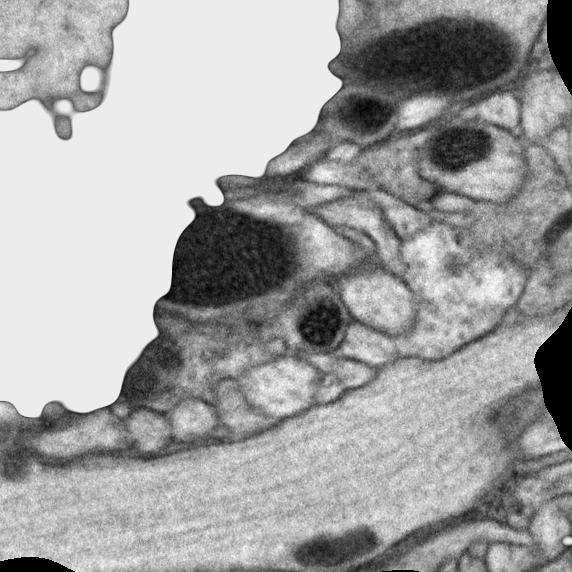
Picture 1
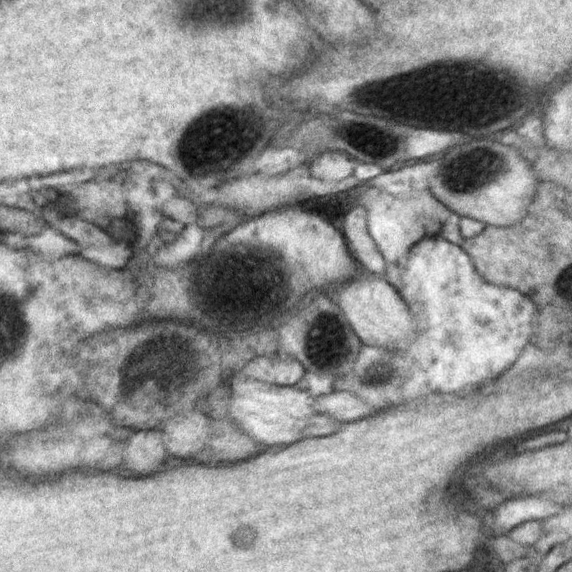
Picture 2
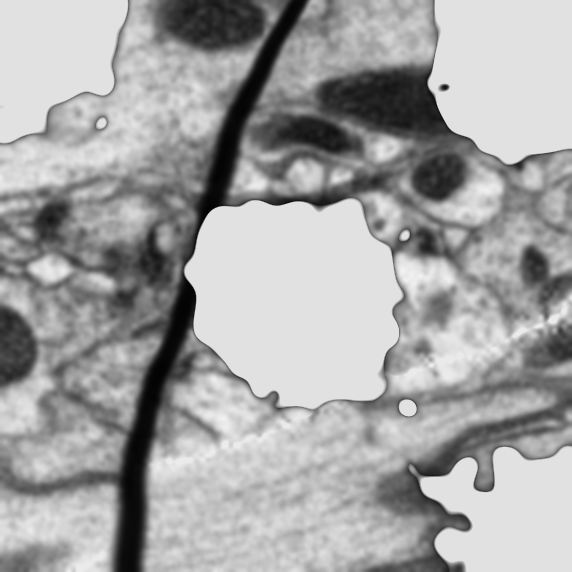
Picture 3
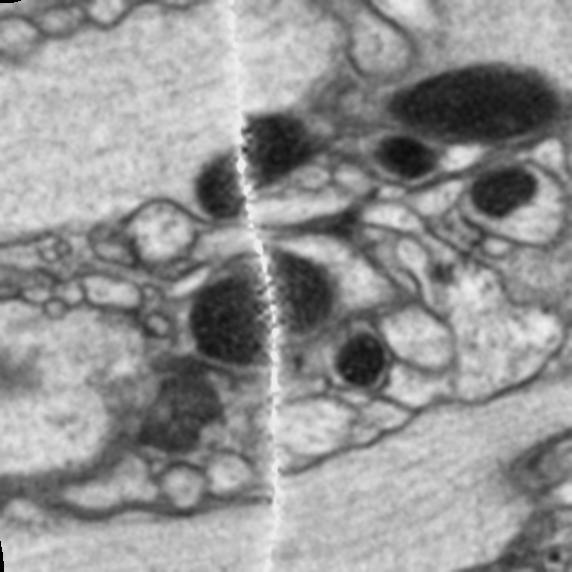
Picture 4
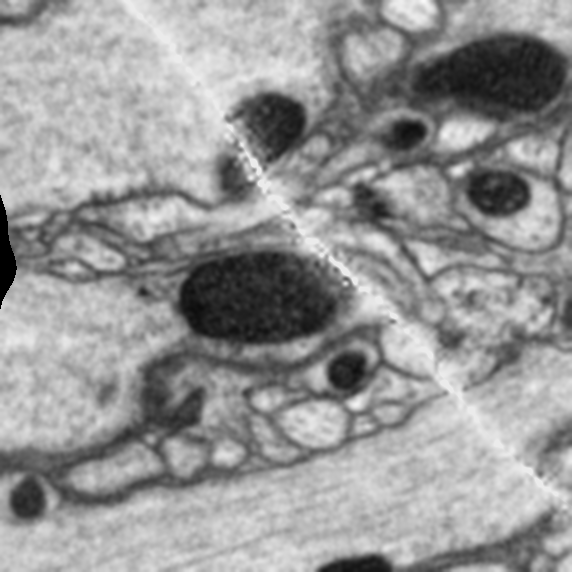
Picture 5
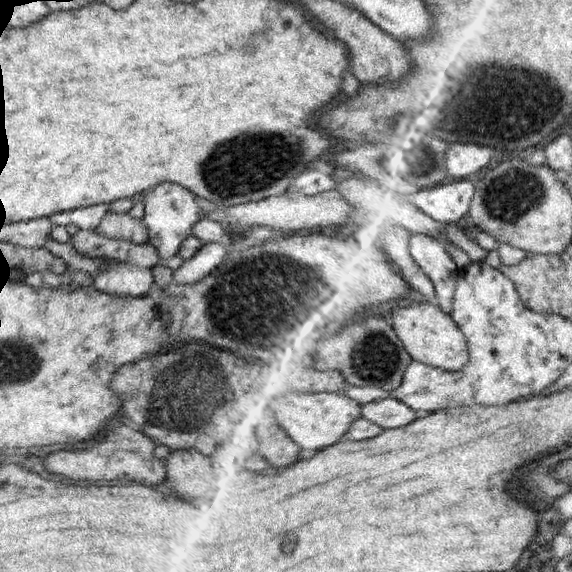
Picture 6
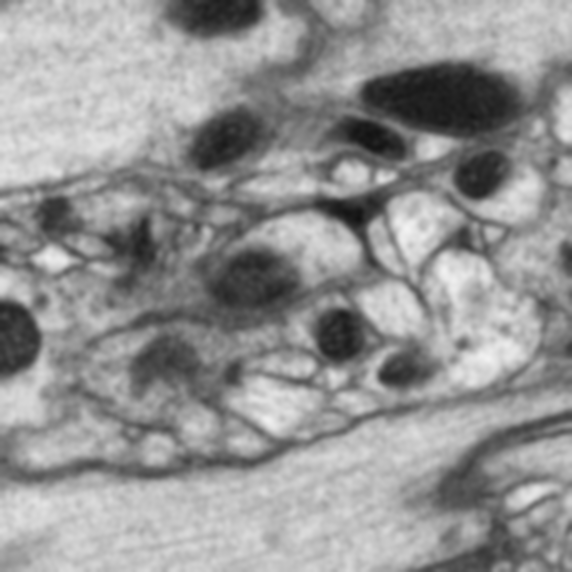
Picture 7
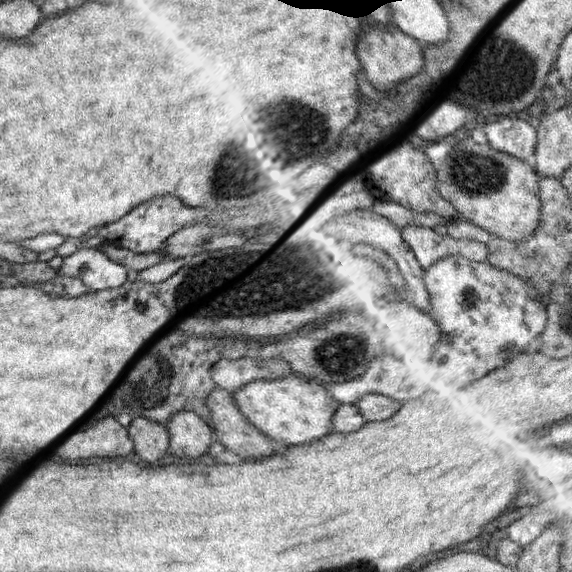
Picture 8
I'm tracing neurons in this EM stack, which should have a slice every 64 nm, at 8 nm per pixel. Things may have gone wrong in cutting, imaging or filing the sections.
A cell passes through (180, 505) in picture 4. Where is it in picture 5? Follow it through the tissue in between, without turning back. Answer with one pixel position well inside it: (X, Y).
(187, 457)

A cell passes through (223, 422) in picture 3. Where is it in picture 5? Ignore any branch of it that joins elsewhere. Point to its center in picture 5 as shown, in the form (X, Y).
(320, 425)

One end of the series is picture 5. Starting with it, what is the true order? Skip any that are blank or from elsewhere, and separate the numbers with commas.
5, 8, 1, 4, 6, 2, 7, 3

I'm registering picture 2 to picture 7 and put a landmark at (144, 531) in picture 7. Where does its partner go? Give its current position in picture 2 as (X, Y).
(119, 534)

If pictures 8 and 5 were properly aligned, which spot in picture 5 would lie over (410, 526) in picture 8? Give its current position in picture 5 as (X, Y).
(428, 528)

